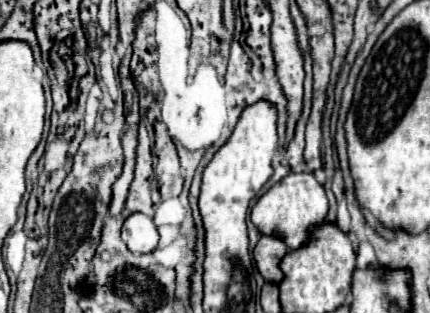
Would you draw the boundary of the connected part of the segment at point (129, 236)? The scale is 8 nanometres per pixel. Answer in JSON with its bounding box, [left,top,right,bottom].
[122,212,158,254]

